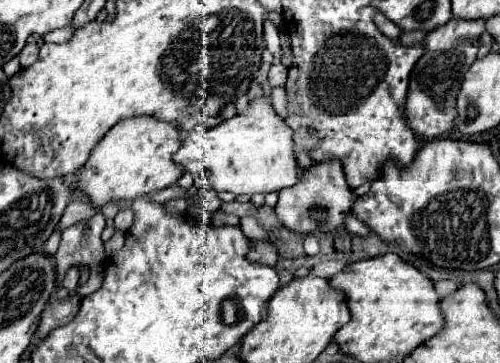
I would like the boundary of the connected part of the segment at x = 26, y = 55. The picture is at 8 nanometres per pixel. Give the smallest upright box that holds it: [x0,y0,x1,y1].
[20,45,38,67]

